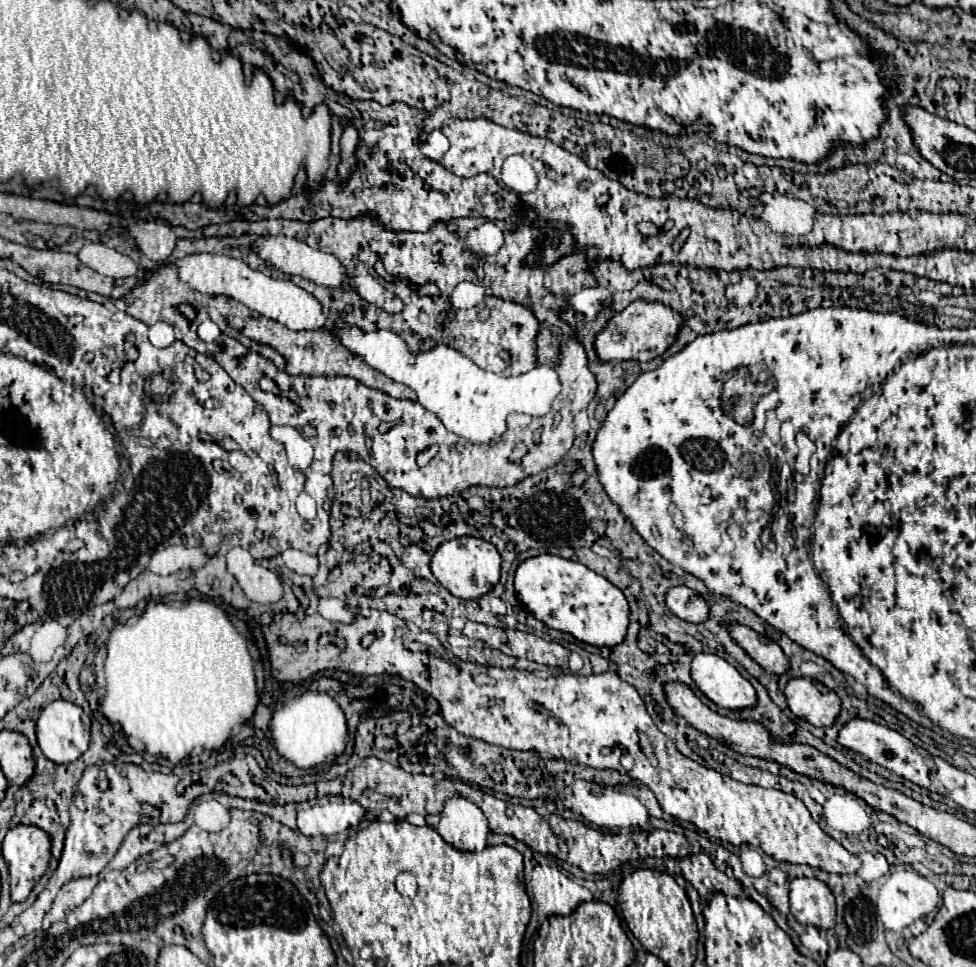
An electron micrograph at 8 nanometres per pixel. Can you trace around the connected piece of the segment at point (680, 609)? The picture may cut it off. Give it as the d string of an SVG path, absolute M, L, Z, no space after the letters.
M686 586L670 588L666 594L666 606L674 616L694 624L702 622L708 616L708 604L704 602L704 598Z

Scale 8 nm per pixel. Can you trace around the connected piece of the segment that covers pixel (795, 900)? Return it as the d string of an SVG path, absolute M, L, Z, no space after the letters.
M796 878L790 882L790 910L800 924L812 924L816 928L834 928L836 924L836 904L830 888L818 878Z

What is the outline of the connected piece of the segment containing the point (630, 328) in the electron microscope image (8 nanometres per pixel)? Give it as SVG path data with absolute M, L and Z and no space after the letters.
M636 300L628 304L622 312L614 314L608 324L604 326L602 332L596 334L596 354L600 362L612 362L612 360L633 360L636 362L646 362L664 354L664 350L674 342L676 332L680 328L680 314L674 312L672 308L660 304L660 302L646 302L646 300Z

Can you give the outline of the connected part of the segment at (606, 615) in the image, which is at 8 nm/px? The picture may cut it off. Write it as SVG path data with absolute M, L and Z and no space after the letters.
M540 554L524 560L514 574L514 588L530 614L548 628L568 632L590 646L616 646L624 640L628 628L628 602L624 594L604 576L588 570L584 564L552 554Z

